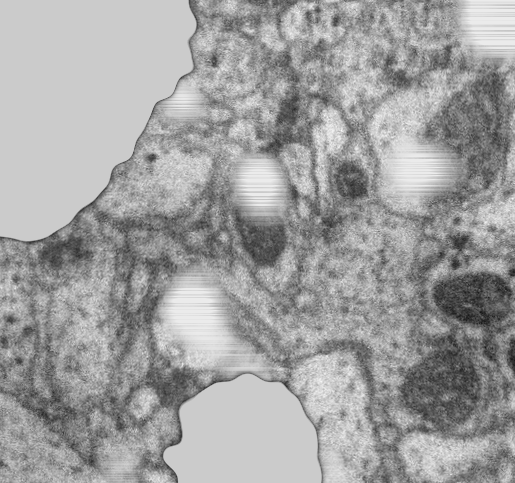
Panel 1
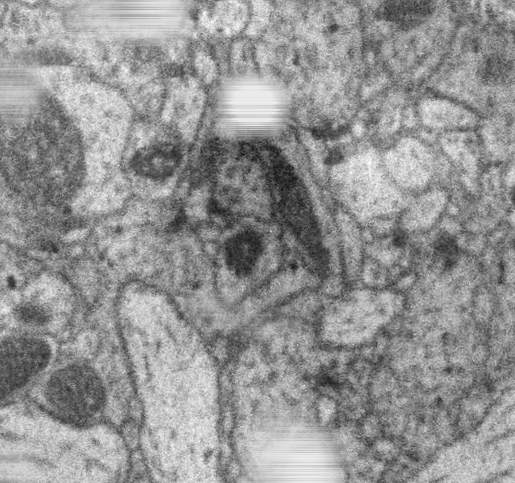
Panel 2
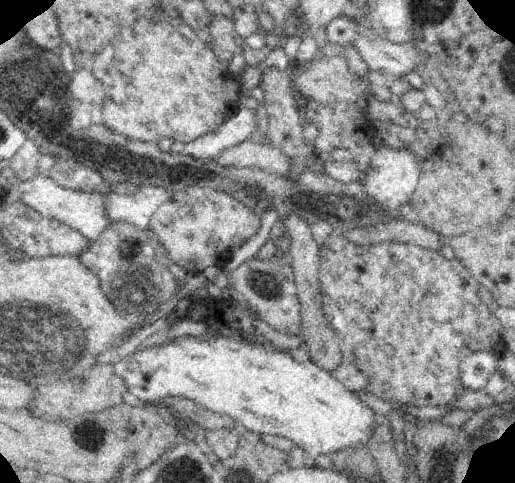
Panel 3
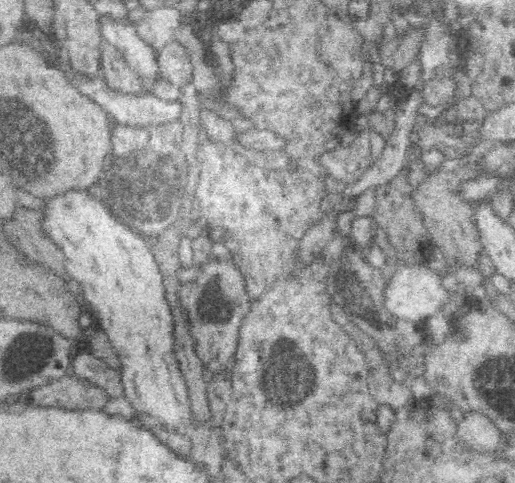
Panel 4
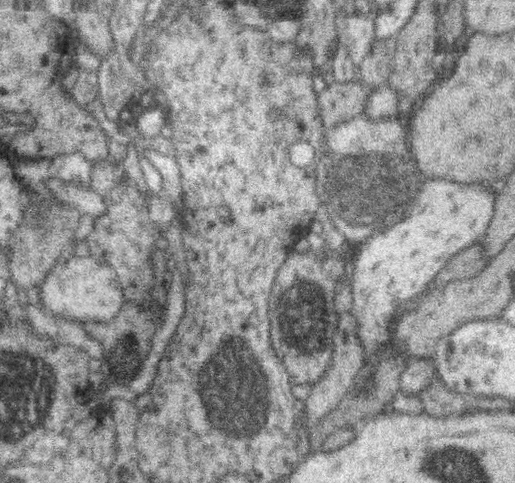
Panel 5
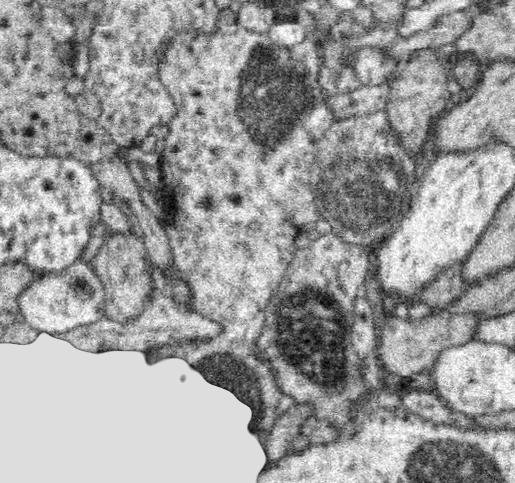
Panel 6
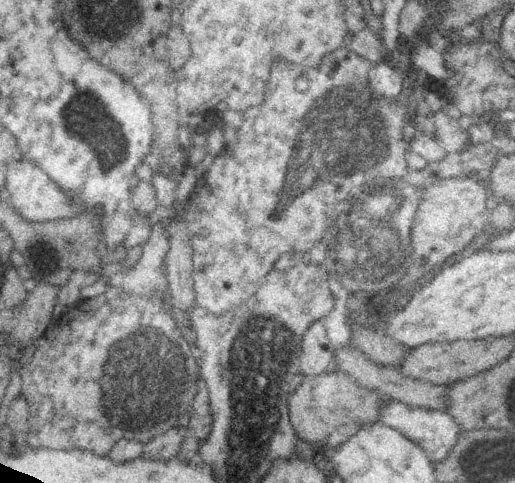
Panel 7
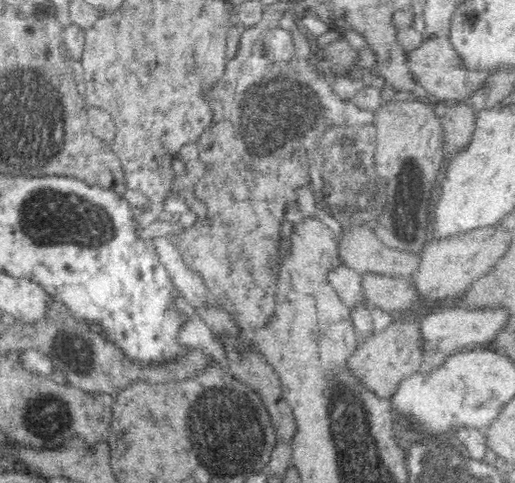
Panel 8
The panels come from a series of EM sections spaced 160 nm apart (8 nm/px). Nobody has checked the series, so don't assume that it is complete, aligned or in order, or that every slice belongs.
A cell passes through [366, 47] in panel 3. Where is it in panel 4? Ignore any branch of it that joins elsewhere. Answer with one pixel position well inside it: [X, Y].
[499, 242]

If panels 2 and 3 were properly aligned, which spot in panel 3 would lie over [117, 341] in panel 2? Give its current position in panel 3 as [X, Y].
[231, 414]

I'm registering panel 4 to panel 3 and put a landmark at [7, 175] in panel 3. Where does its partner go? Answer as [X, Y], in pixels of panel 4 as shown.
[135, 14]

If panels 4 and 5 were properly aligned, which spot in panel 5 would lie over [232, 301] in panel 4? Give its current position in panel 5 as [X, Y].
[280, 294]

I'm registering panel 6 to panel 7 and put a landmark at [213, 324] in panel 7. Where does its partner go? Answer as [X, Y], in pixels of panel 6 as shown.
[255, 331]

